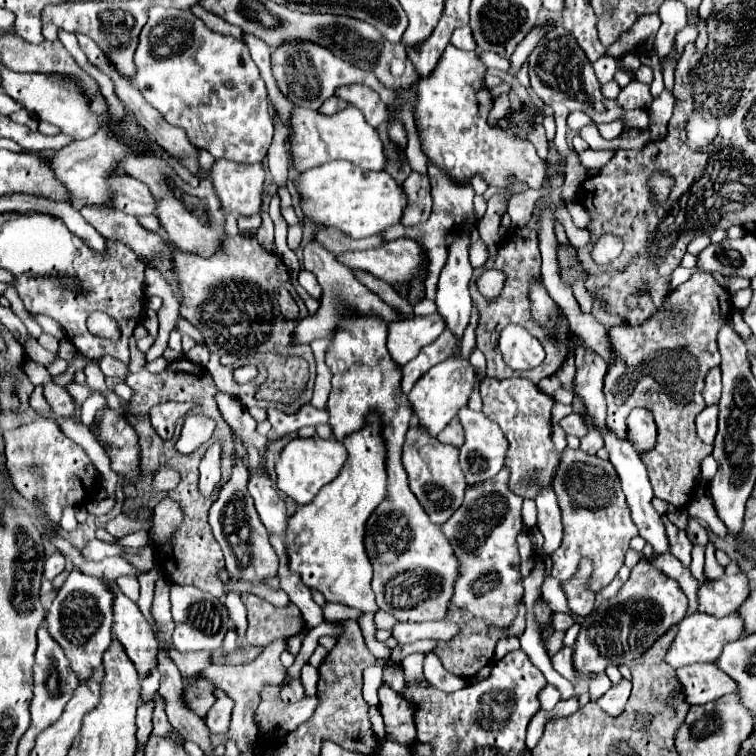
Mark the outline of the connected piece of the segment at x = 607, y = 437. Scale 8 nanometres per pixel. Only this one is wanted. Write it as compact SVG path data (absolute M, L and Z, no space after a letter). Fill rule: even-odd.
M608 429L602 431L604 435L604 443L606 443L606 449L610 453L610 463L614 465L618 477L620 477L620 483L622 483L622 491L626 495L626 501L628 501L628 507L632 511L632 519L638 527L638 533L652 545L654 553L656 555L662 555L662 553L668 553L670 551L670 543L668 543L668 535L666 535L666 527L660 519L660 515L656 513L656 509L652 507L652 485L650 485L650 479L648 479L648 471L646 471L646 465L642 463L638 451L630 445L630 443L624 443L624 441L618 441L616 437L612 437L612 433Z

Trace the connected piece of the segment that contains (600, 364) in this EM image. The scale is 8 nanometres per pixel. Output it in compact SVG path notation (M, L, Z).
M584 345L578 347L574 393L582 399L586 413L592 415L592 423L598 427L606 427L606 399L602 393L602 377L607 370L608 365L600 355L592 353Z

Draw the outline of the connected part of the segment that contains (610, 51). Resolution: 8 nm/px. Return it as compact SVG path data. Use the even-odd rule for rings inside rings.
M657 14L642 15L630 31L626 31L614 45L606 49L606 55L622 57L626 53L639 54L642 50L651 50L660 23L662 21Z

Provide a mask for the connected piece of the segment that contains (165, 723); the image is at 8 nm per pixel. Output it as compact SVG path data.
M158 699L156 709L154 709L154 731L152 731L152 735L168 737L172 731L174 731L174 727L170 725L170 721L168 721L164 709L162 709L162 699Z

